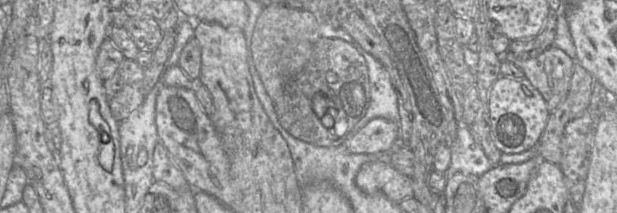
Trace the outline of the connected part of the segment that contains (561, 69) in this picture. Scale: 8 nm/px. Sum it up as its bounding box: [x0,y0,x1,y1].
[502,46,575,112]

